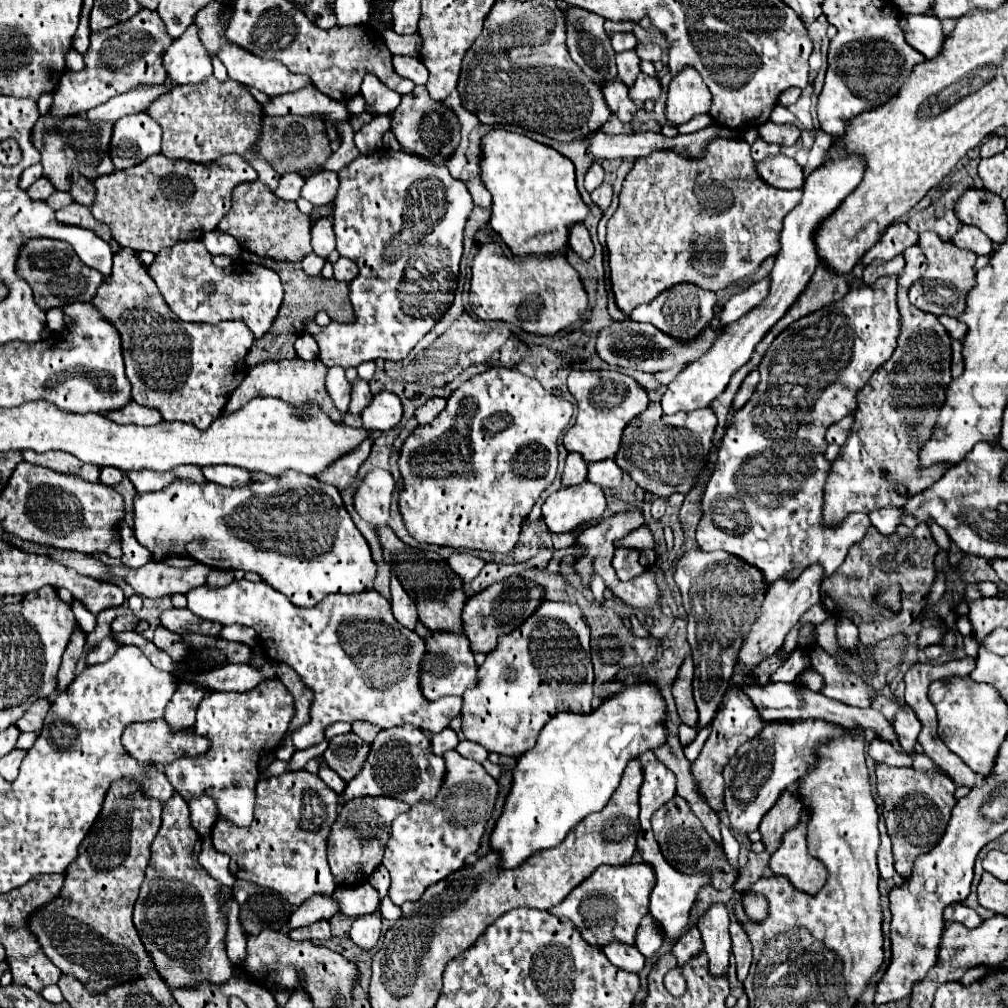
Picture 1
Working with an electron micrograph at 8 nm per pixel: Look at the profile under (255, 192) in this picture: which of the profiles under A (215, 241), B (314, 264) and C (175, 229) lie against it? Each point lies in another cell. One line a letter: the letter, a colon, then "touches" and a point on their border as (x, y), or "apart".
A: touches (231, 236)
B: touches (305, 255)
C: touches (231, 199)

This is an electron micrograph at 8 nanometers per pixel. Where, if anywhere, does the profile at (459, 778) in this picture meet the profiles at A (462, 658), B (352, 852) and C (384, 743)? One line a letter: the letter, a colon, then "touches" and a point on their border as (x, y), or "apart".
A: apart
B: touches (390, 832)
C: touches (439, 789)

